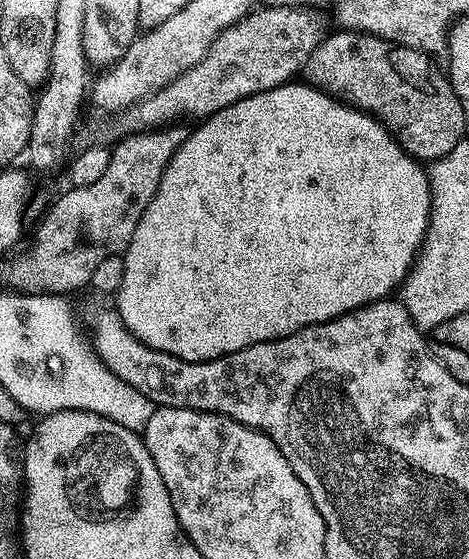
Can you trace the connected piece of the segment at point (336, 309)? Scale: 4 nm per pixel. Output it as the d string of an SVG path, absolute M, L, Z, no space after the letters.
M287 83L269 89L268 91L260 91L253 93L250 97L240 99L236 103L232 103L228 107L224 107L220 111L216 111L211 117L205 118L201 122L199 129L190 129L188 136L184 139L184 143L172 155L172 159L168 163L168 167L164 171L164 175L160 179L160 187L156 191L156 195L152 199L152 203L148 205L144 211L144 215L140 219L140 223L136 227L136 231L132 235L130 245L124 254L124 283L118 288L116 294L116 312L120 315L120 319L128 327L128 331L132 331L132 335L136 335L136 339L140 339L148 347L152 347L156 351L164 351L168 355L176 355L185 361L211 361L217 357L223 357L229 353L240 351L244 347L252 347L256 343L264 343L265 341L275 341L281 337L292 335L296 331L300 331L309 325L319 325L325 321L336 319L340 315L350 313L354 309L362 309L365 305L371 305L374 301L384 301L391 296L390 293L399 288L409 277L411 270L414 268L415 262L418 260L423 242L426 240L427 230L430 228L430 205L432 202L432 190L430 188L430 179L427 170L424 168L423 162L417 157L408 153L403 145L394 139L394 134L387 131L377 119L371 117L368 113L363 113L361 109L346 104L336 97L331 97L329 93L325 93L322 89L316 89L309 83Z

